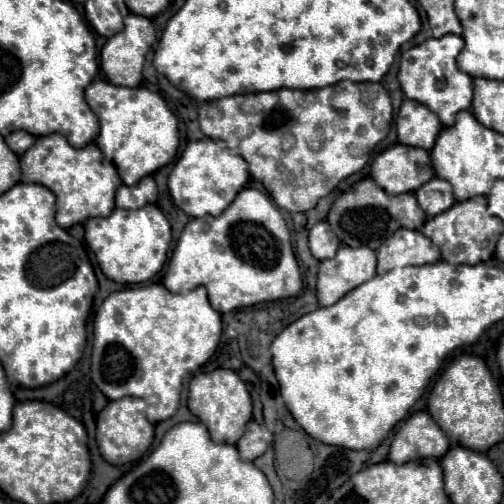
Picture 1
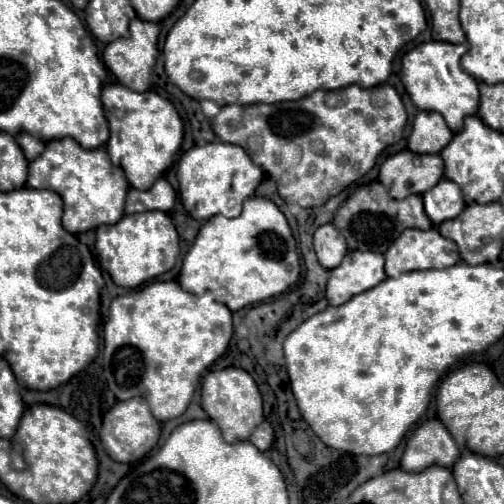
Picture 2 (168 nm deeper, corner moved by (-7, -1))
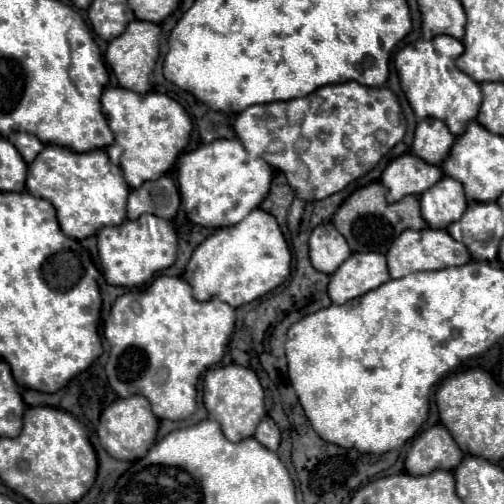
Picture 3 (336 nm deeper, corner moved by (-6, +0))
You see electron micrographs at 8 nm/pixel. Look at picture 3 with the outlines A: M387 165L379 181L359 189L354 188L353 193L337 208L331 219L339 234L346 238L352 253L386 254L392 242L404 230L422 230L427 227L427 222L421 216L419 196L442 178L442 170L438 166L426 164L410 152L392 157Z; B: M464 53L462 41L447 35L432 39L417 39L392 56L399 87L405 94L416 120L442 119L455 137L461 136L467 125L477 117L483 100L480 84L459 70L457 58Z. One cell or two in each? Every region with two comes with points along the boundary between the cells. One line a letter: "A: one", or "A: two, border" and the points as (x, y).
A: two, border (380, 180), (386, 190), (385, 197), (389, 202), (397, 201), (410, 194), (418, 197)
B: one

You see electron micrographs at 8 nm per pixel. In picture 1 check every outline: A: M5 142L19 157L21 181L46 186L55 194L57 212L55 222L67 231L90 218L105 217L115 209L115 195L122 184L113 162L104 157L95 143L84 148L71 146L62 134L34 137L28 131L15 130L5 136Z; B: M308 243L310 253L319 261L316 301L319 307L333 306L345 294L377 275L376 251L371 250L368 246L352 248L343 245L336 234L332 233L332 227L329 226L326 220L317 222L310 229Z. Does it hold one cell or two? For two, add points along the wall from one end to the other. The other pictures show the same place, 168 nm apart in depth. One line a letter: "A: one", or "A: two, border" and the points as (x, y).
A: two, border (37, 137), (28, 148), (18, 156)
B: two, border (342, 244), (332, 257), (319, 261)

